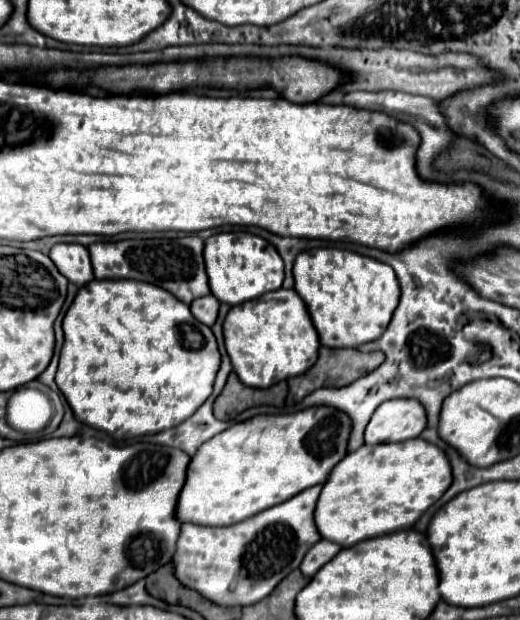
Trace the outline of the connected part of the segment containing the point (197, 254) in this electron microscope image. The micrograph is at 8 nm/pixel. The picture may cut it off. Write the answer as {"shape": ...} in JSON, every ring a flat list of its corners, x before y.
{"shape":[[197,236,185,238,153,238,153,240,121,240,121,242,95,242,89,246,95,278,133,278,161,286,175,294,181,302,191,304,195,298,211,294,205,264,203,240]]}

